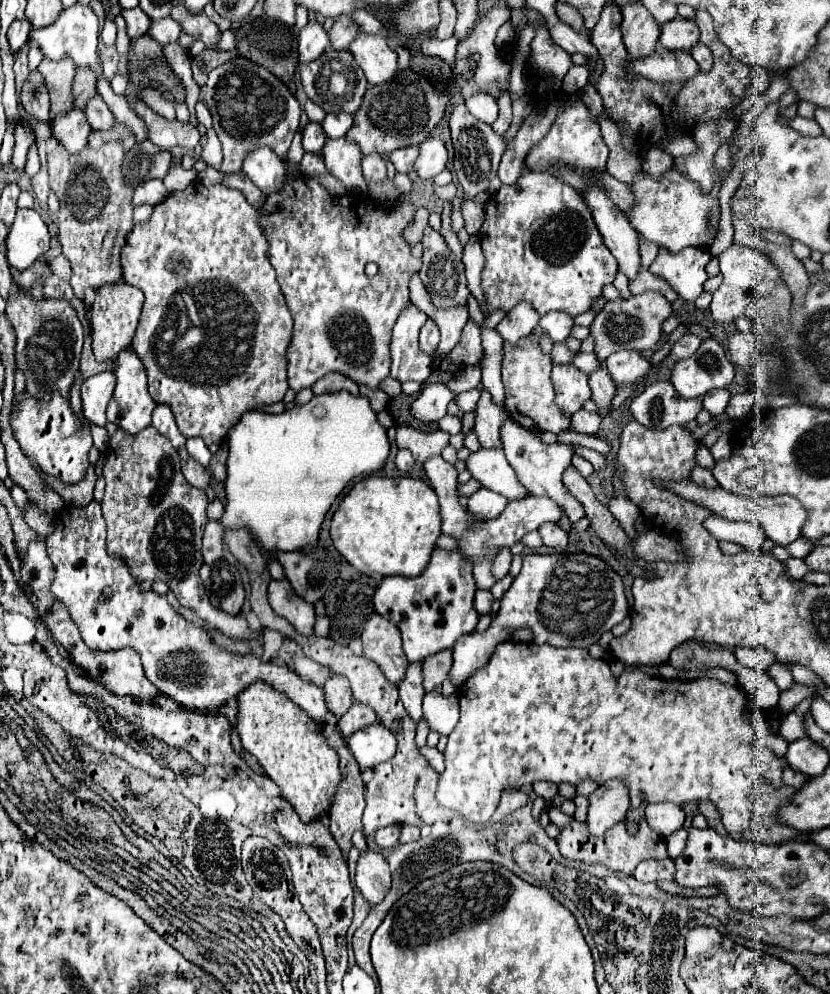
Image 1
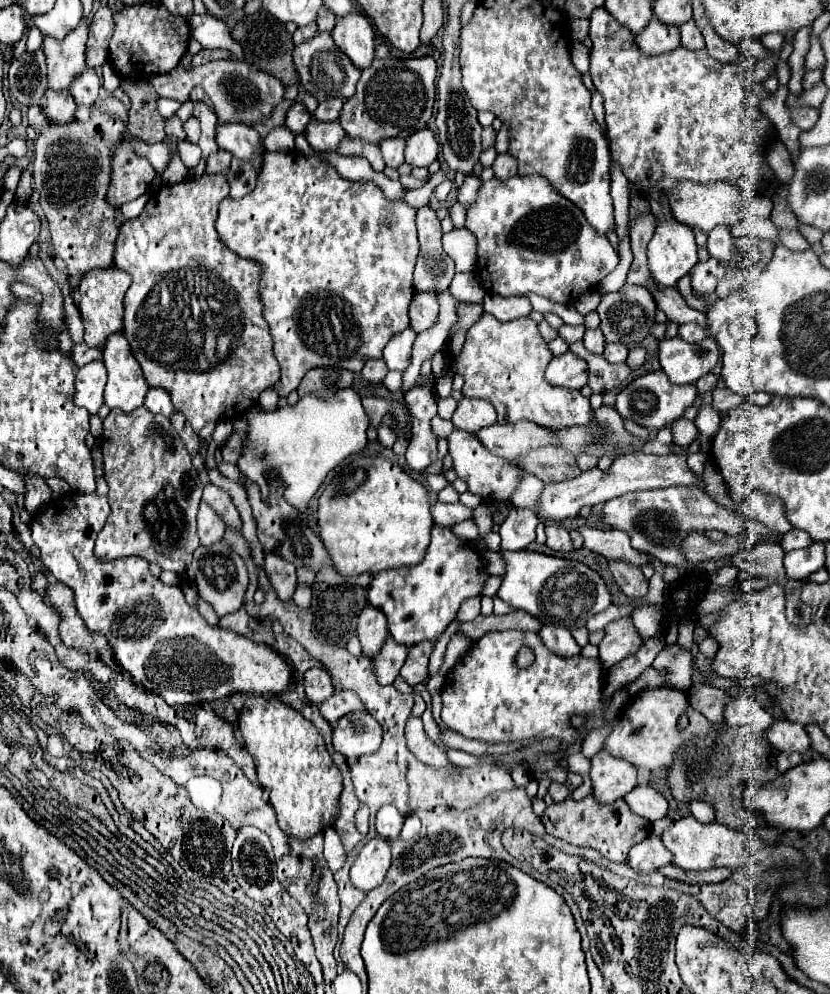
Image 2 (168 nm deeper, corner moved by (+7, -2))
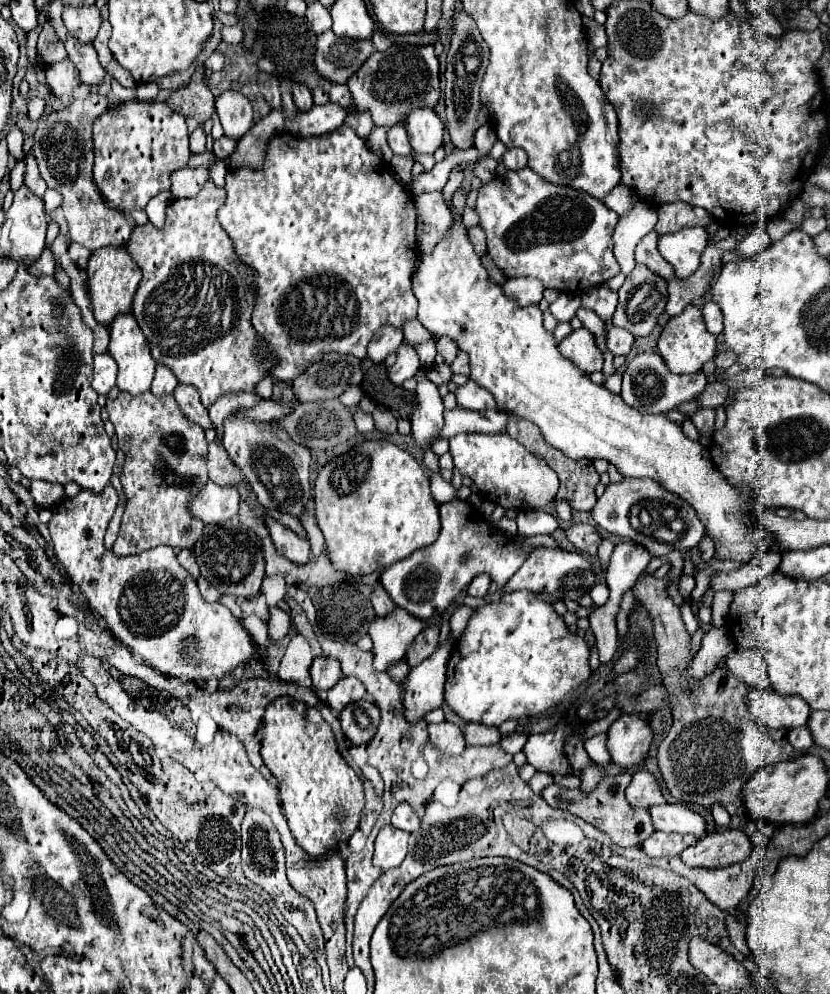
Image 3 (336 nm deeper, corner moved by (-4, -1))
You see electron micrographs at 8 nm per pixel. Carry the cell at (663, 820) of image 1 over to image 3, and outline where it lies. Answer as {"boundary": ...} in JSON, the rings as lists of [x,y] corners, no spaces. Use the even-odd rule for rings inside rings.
{"boundary":[[[636,771],[632,777],[632,783],[626,789],[626,799],[632,807],[652,807],[666,803],[658,781],[648,771]]]}

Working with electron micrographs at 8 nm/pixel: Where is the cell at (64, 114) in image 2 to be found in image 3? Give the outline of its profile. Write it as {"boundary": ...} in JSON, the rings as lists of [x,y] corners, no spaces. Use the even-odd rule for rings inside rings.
{"boundary":[[[70,59],[52,63],[46,67],[46,83],[56,97],[68,99],[68,97],[72,97],[74,87],[80,83],[78,69],[74,67],[74,63]]]}

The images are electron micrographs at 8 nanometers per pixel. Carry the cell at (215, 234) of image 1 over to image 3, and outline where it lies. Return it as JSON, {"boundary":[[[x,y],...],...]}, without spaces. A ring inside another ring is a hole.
{"boundary":[[[208,181],[196,197],[174,199],[166,207],[166,225],[162,229],[156,229],[152,223],[138,225],[134,227],[126,245],[128,253],[144,273],[134,295],[132,313],[150,343],[152,355],[158,363],[166,363],[180,383],[198,387],[206,407],[210,407],[224,393],[254,391],[254,385],[262,377],[270,375],[272,367],[272,357],[266,353],[264,343],[258,339],[250,323],[250,309],[254,305],[252,271],[238,263],[232,241],[216,217],[216,211],[222,207],[224,199],[224,189]],[[256,349],[262,349],[264,359],[256,355]]]}

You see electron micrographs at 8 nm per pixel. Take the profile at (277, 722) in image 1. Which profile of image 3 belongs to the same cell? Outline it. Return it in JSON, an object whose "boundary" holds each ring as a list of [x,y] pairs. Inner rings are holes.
{"boundary":[[[290,697],[274,699],[264,715],[260,755],[278,779],[288,827],[304,851],[336,851],[352,837],[364,809],[362,781],[338,753],[334,733],[318,709]]]}

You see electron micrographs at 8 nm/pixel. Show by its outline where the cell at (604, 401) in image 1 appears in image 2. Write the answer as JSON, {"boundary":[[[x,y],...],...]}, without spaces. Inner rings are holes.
{"boundary":[[[597,328],[597,330],[589,330],[589,332],[585,332],[583,342],[585,342],[585,348],[587,348],[591,354],[603,354],[605,340],[603,340],[603,334],[601,334],[599,328]]]}

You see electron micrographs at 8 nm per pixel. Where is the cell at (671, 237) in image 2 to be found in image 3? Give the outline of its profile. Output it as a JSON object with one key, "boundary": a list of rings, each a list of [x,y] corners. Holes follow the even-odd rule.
{"boundary":[[[684,227],[676,233],[660,235],[658,251],[674,267],[678,277],[688,277],[698,269],[706,243],[708,237],[702,227]]]}

